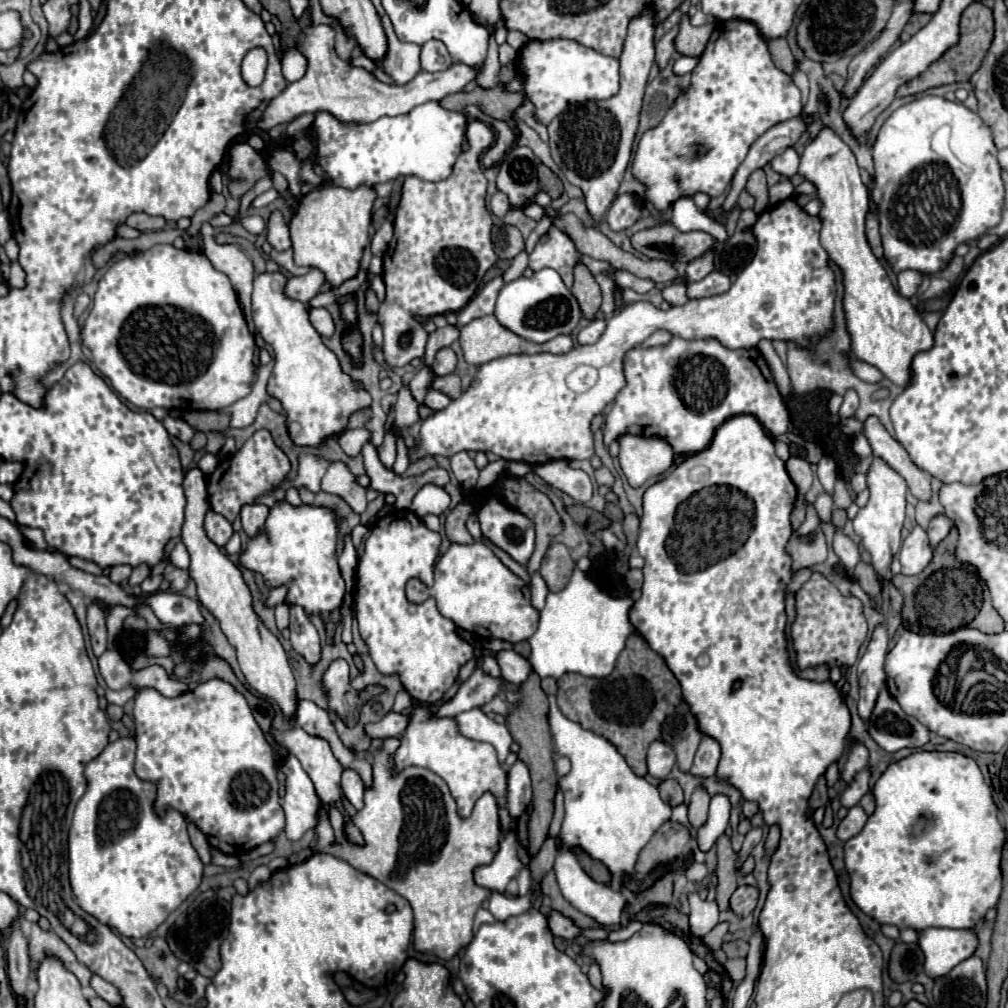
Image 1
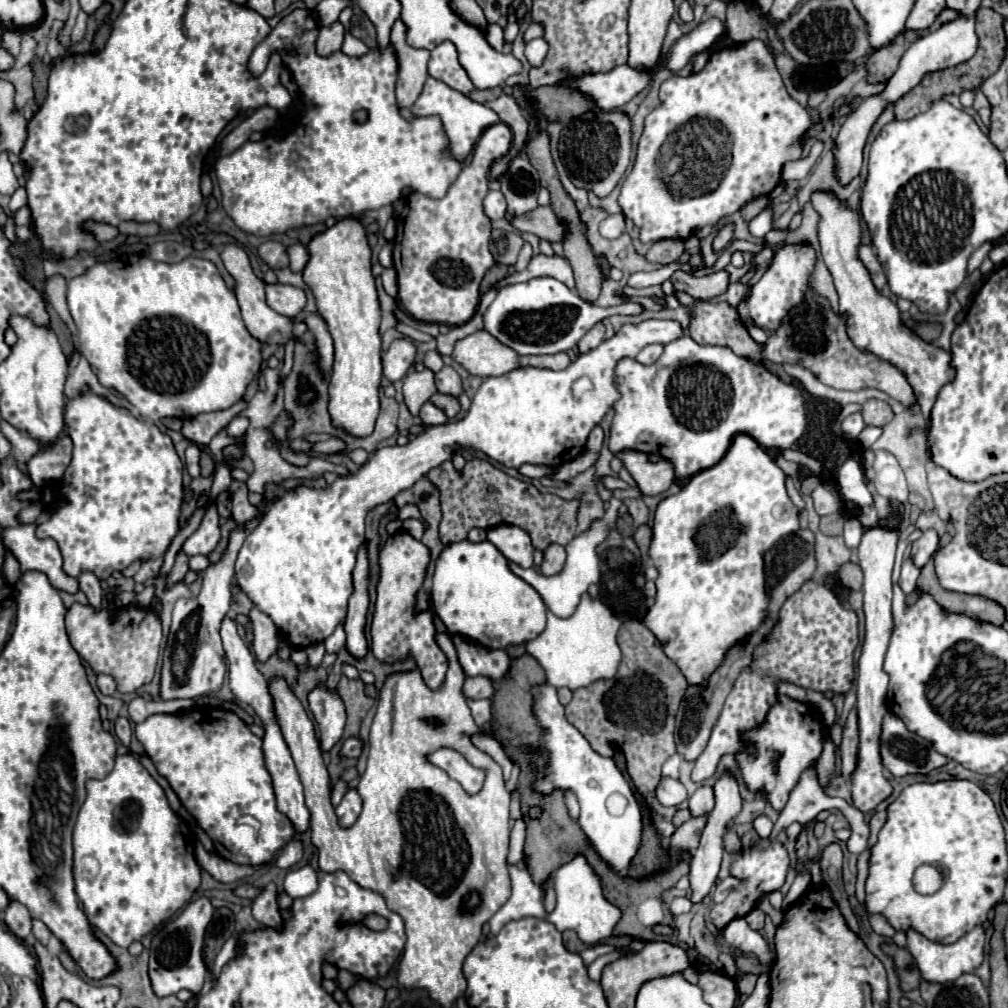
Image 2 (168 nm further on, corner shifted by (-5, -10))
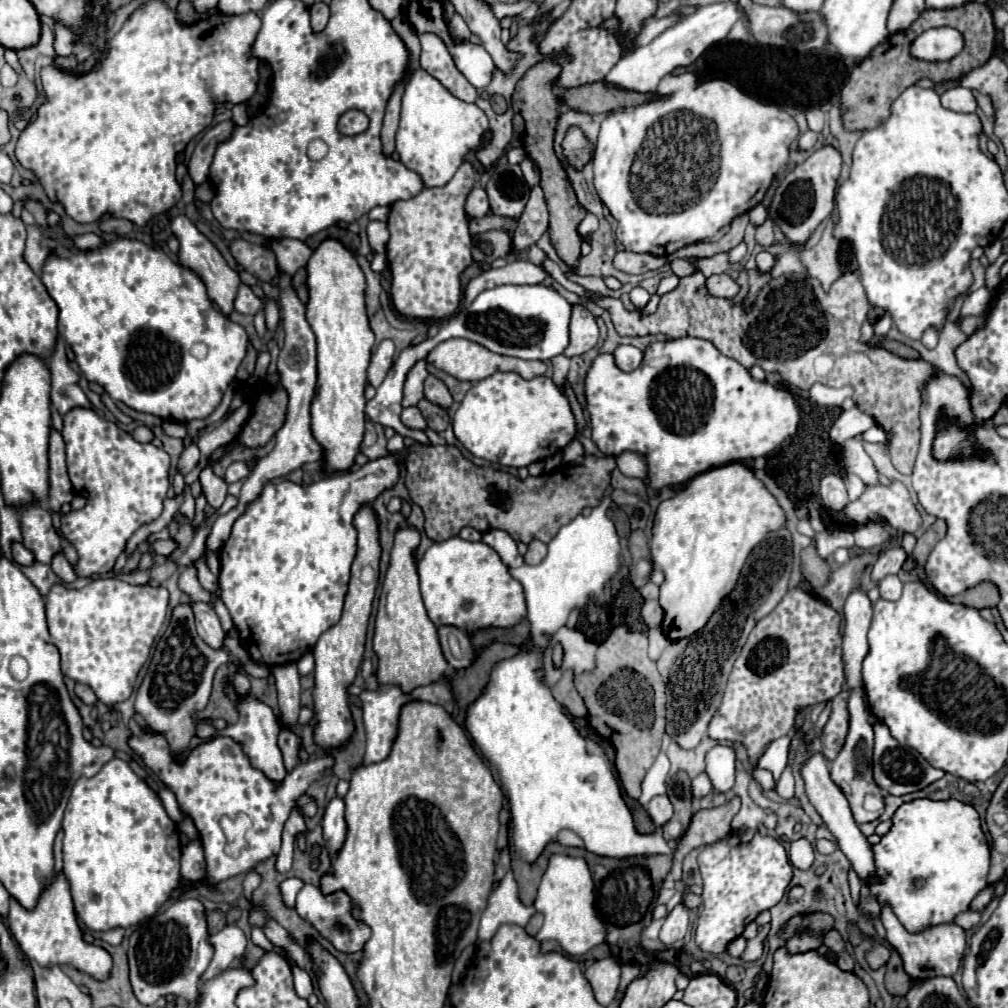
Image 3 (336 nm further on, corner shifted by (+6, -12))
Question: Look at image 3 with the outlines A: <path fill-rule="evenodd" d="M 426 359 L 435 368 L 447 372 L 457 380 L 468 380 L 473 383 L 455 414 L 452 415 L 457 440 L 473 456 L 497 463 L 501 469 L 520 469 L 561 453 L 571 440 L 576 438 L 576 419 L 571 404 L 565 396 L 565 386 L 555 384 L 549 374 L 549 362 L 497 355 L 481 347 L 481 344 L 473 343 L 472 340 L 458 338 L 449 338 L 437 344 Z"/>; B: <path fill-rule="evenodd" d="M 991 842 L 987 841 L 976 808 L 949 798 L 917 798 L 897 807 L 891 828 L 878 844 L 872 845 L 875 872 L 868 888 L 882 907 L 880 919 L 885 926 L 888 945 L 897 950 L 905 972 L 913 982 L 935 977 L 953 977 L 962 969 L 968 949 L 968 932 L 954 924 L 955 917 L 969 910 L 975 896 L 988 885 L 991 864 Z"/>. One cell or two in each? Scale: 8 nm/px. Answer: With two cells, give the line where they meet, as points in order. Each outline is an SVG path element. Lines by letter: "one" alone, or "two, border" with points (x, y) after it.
A: two, border (548, 374), (525, 378), (515, 371), (495, 371), (473, 383)
B: two, border (882, 907), (886, 905), (898, 921), (912, 932), (922, 931), (940, 923), (953, 923)

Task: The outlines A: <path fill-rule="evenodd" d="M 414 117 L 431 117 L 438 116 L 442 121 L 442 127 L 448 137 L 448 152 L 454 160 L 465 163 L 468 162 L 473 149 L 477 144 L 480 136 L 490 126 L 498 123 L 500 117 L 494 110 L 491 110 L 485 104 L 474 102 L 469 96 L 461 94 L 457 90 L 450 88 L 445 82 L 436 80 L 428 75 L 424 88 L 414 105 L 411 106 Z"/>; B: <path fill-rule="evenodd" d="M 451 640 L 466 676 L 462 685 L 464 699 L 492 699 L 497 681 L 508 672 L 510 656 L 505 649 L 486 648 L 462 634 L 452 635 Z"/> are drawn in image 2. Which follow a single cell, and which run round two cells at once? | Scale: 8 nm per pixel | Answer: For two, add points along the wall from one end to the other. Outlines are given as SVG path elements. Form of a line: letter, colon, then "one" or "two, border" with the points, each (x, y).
A: one
B: two, border (466, 677), (484, 675), (495, 684)

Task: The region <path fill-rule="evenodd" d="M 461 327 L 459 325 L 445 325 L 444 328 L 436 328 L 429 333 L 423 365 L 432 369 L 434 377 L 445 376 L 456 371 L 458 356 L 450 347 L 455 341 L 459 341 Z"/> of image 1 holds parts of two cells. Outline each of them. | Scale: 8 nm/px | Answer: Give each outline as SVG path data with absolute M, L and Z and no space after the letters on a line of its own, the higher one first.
M445 325L444 328L436 328L432 333L429 333L429 339L427 339L426 351L423 361L423 365L432 369L432 363L434 363L435 355L437 351L444 347L450 347L455 341L459 341L461 327L459 325Z
M444 347L437 351L432 363L432 371L434 377L445 376L456 371L458 364L458 356L455 355L455 351L451 347Z

